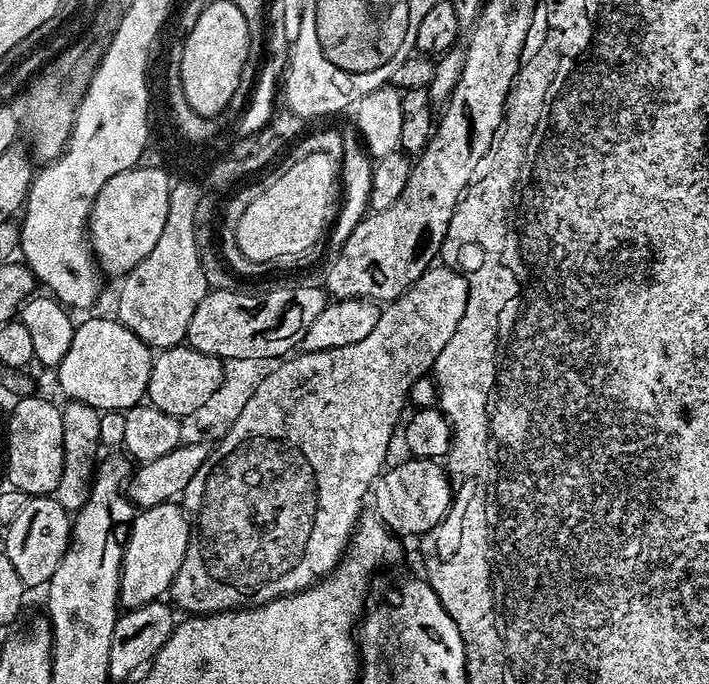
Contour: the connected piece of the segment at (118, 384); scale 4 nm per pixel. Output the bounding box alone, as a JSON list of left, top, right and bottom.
[54,316,153,412]

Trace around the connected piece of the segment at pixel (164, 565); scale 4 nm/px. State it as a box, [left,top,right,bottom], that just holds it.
[120,502,190,609]

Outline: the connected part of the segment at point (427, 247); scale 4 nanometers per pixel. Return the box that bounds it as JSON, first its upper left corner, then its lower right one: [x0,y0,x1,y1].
[322,170,447,302]

